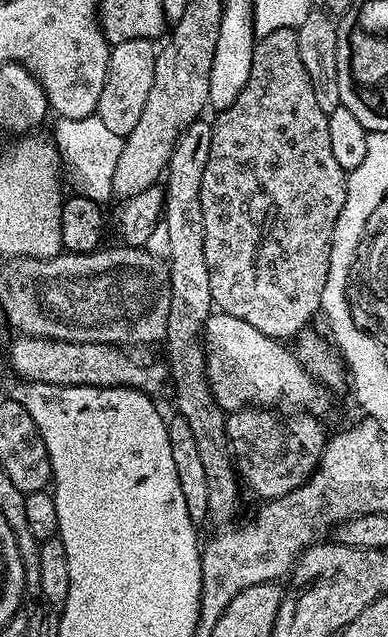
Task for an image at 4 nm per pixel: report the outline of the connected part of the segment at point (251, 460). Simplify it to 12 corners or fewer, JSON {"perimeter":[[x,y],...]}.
{"perimeter":[[267,408],[231,410],[228,447],[260,499],[316,471],[324,421],[276,421]]}

